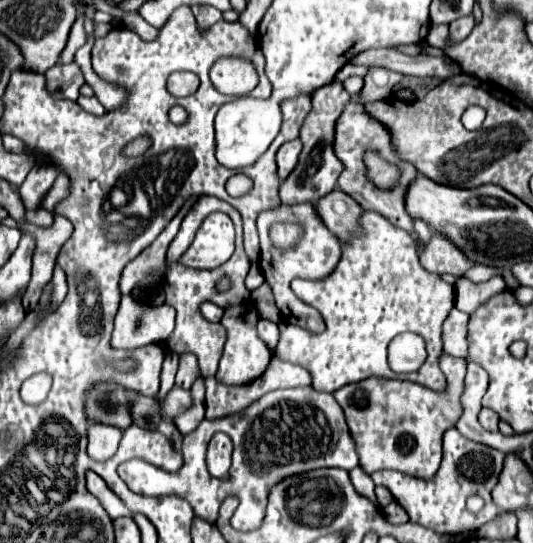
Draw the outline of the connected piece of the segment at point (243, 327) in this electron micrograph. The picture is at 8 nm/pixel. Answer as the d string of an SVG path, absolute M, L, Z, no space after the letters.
M240 304L240 306L226 308L220 322L228 332L228 340L226 340L226 346L224 346L218 365L216 379L228 385L244 385L256 380L258 376L262 376L262 372L266 370L272 354L266 348L266 344L260 340L260 336L256 334L258 310L254 308L254 304Z

